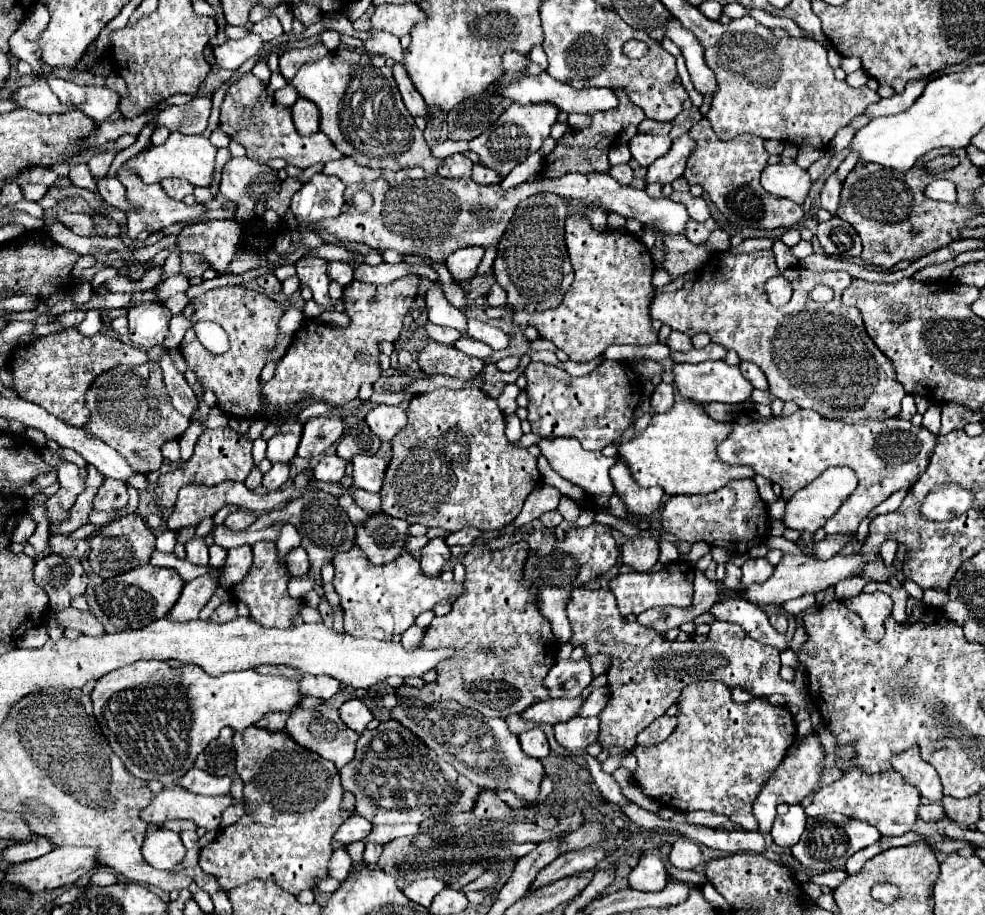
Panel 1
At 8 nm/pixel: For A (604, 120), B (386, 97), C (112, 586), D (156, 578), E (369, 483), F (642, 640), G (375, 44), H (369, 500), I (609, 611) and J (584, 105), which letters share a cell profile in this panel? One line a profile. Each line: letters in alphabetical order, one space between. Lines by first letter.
A
B
C D
E
F I
G
H
J

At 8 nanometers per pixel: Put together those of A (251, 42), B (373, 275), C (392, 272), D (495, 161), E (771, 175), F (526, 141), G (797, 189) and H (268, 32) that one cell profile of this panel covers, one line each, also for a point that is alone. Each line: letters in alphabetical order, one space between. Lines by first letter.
A
B C
D F
E G
H

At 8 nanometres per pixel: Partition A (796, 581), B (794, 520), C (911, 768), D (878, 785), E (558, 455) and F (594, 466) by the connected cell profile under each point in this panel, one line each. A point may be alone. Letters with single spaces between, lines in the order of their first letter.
A
B
C
D
E F

